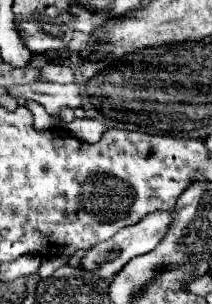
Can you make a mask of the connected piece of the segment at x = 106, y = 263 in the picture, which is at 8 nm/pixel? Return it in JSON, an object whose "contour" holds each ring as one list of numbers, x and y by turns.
{"contour":[[159,212,159,214,145,216,145,218,143,218,141,222,137,222,135,226,127,226,127,228,123,228,119,234,115,234,113,238,105,240,105,242,101,242,101,244,95,244,91,250,87,250,85,256,81,258,81,268,87,270,93,278,111,280,131,258,151,252,151,250,163,240,169,224,171,224,171,214,169,214,169,212]]}

